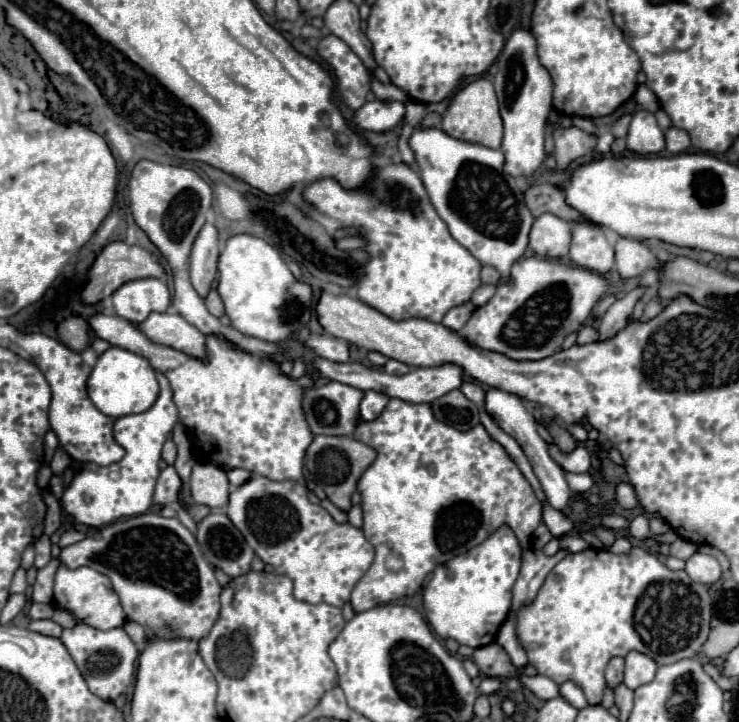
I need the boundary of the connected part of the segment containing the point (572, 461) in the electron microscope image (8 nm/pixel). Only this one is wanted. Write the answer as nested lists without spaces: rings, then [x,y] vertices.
[[[549,443],[549,455],[565,469],[571,473],[587,473],[591,469],[591,453],[589,449],[579,443],[579,447],[571,453],[561,453],[559,447],[555,447],[555,443]]]

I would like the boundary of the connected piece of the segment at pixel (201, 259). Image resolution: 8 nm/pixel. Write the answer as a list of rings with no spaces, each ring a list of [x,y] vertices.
[[[205,223],[199,231],[191,249],[191,285],[201,299],[211,291],[213,279],[217,275],[217,259],[221,255],[219,235],[215,225]]]

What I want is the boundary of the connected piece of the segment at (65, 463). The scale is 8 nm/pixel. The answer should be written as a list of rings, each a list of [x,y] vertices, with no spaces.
[[[59,447],[57,451],[55,451],[55,457],[53,457],[53,461],[51,461],[51,469],[53,469],[53,475],[63,475],[65,473],[65,469],[69,467],[69,463],[71,463],[71,457]]]

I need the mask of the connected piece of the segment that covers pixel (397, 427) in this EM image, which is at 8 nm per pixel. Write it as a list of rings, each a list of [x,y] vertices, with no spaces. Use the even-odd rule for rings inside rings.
[[[391,399],[383,413],[373,421],[361,423],[353,437],[377,451],[375,461],[357,481],[363,507],[363,533],[375,547],[375,561],[351,591],[355,613],[413,595],[423,587],[423,581],[435,565],[483,543],[503,523],[515,531],[523,549],[531,547],[533,531],[541,523],[541,505],[529,505],[529,481],[503,445],[489,437],[483,425],[457,431],[435,419],[431,405],[409,405],[409,401]]]

